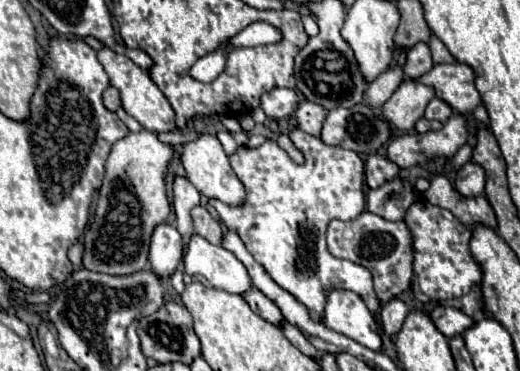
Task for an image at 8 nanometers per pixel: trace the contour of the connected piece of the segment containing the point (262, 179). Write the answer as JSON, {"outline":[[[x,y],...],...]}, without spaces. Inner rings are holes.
{"outline":[[[299,128],[291,130],[289,136],[305,154],[303,166],[295,164],[273,138],[255,150],[241,146],[229,160],[245,186],[245,204],[231,208],[217,199],[210,199],[208,203],[219,212],[225,228],[239,234],[253,258],[283,290],[293,294],[309,310],[313,320],[323,322],[325,300],[331,290],[357,292],[371,312],[379,310],[381,302],[373,292],[369,270],[331,256],[325,244],[325,230],[333,218],[353,220],[365,210],[363,162],[359,154],[327,146],[323,140]]]}

